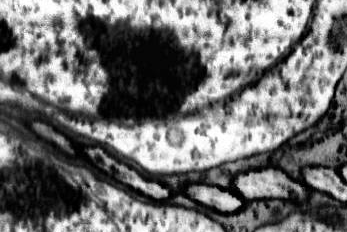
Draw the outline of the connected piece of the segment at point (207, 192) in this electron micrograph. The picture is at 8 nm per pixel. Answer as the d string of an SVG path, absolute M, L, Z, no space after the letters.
M202 183L188 185L186 193L190 199L198 201L200 205L216 209L220 213L228 213L228 215L238 213L240 209L246 207L244 199L240 195L236 195L234 191L226 191L226 189L212 187L212 185L202 185Z

